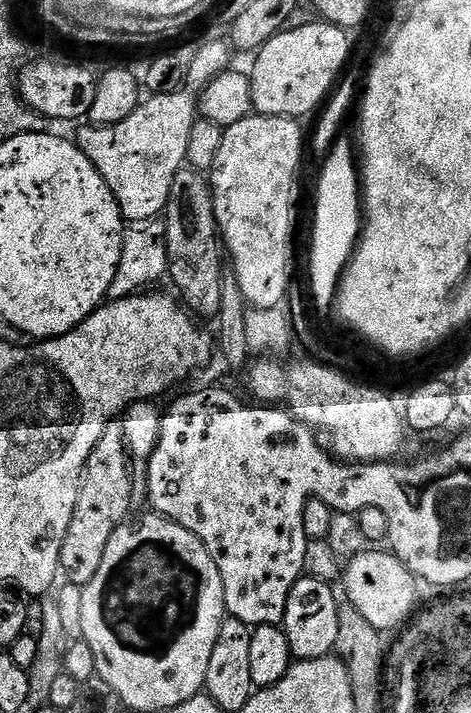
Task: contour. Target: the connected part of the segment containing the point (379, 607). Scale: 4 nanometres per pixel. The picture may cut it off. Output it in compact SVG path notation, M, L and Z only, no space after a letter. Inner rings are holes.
M362 551L347 561L348 569L344 572L344 592L347 603L353 604L380 633L388 634L391 628L407 621L417 611L416 587L418 581L412 571L401 562L391 551Z

